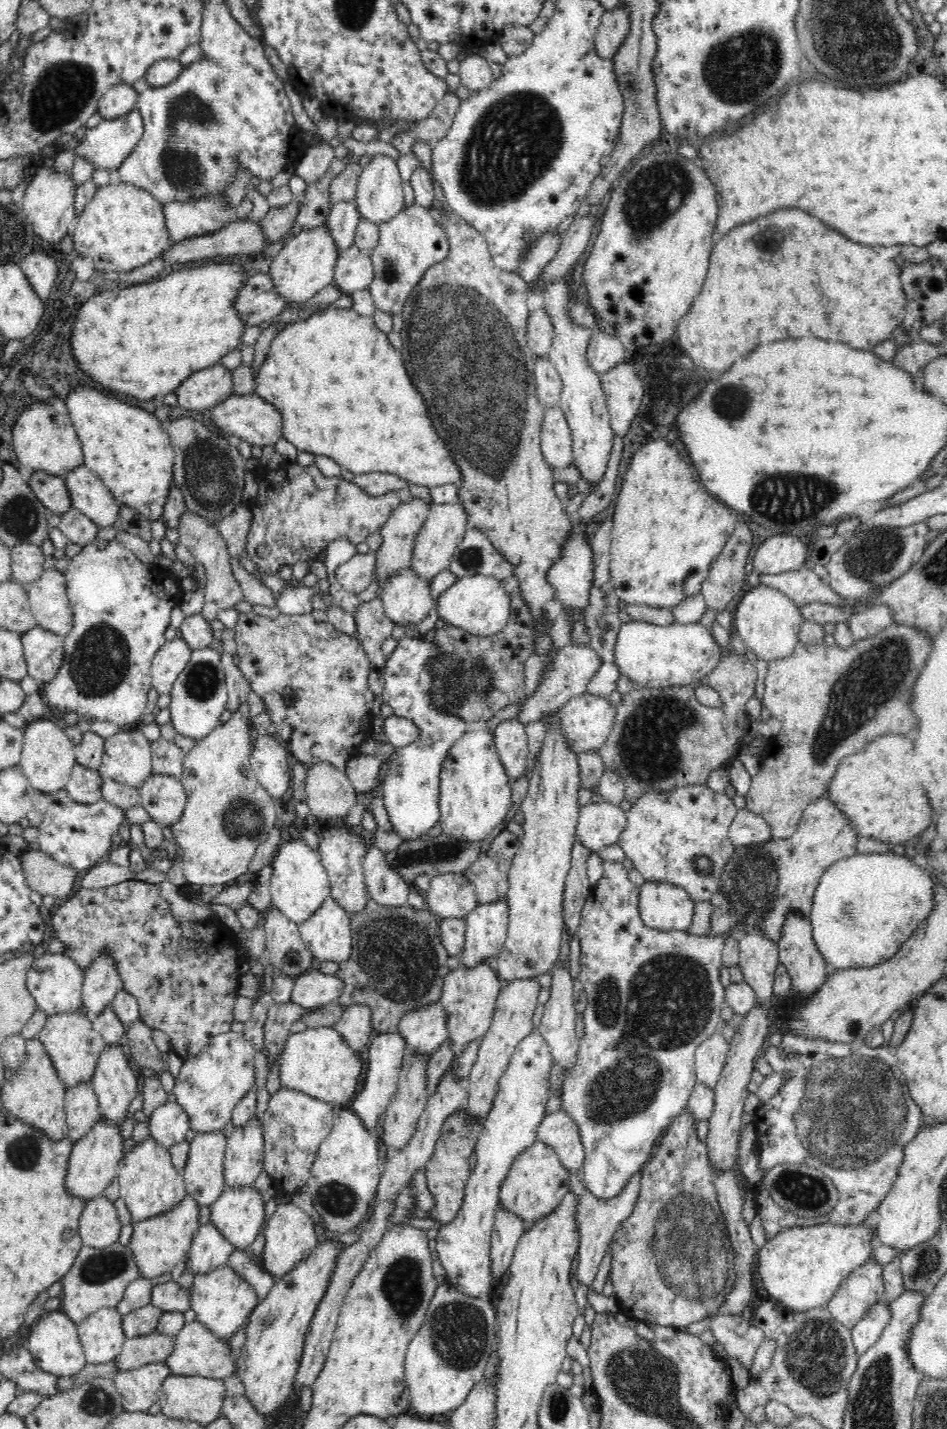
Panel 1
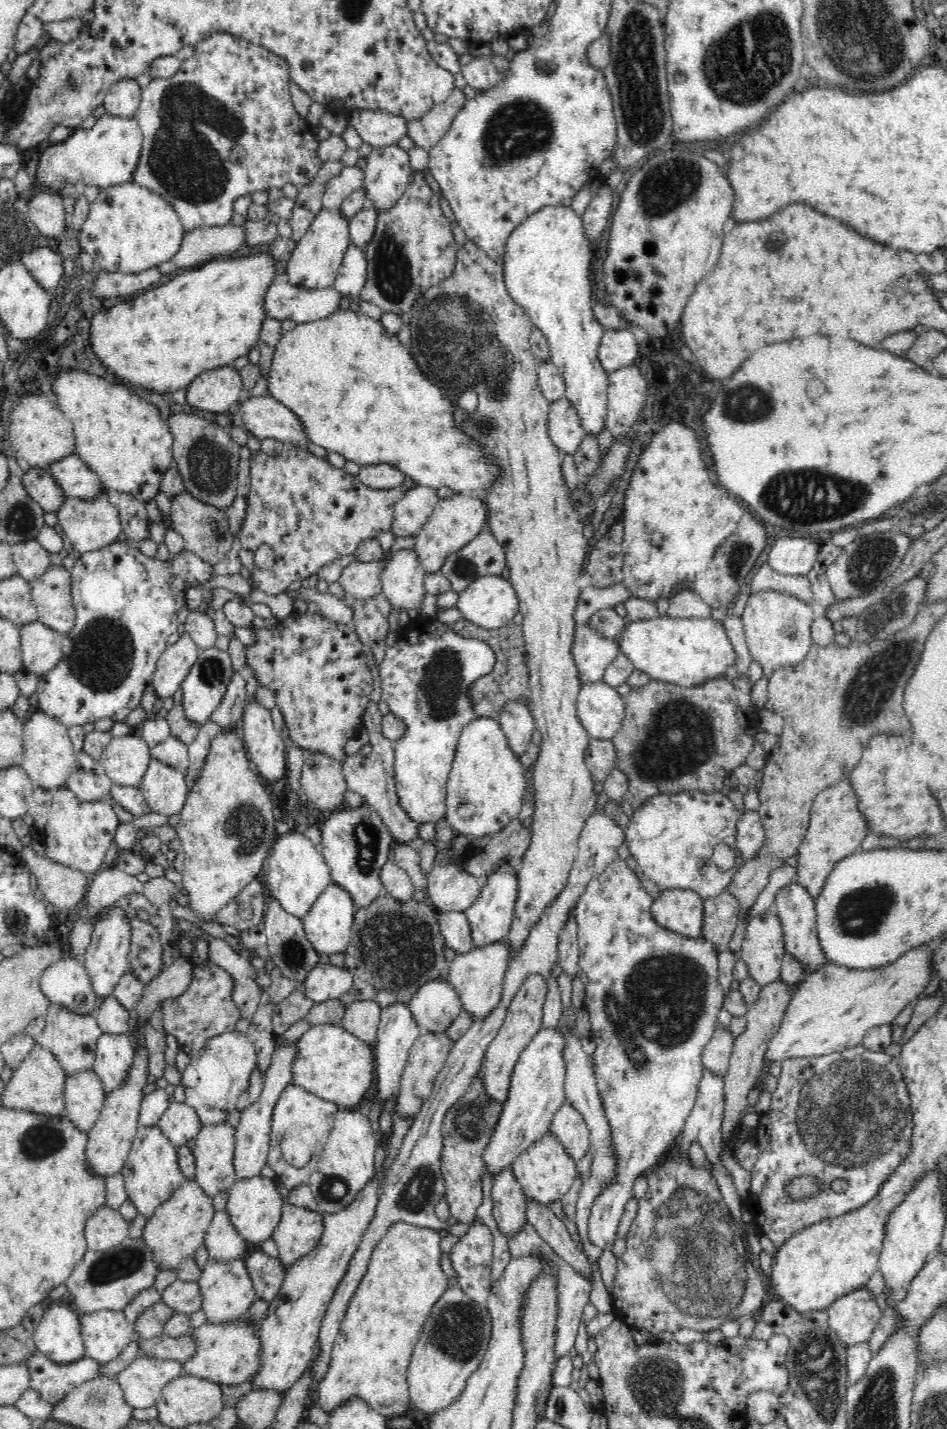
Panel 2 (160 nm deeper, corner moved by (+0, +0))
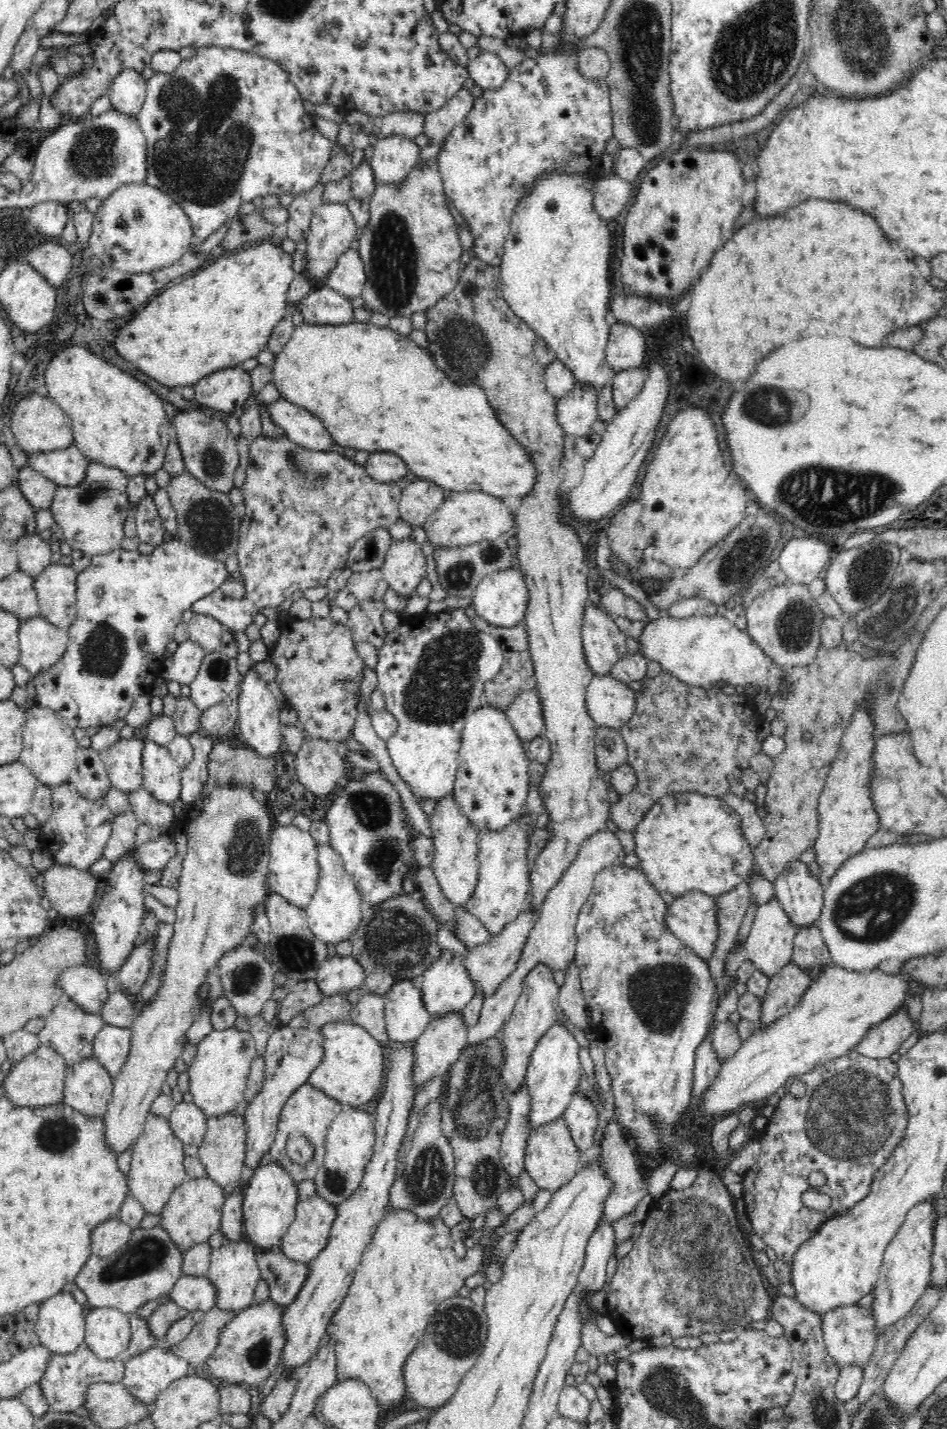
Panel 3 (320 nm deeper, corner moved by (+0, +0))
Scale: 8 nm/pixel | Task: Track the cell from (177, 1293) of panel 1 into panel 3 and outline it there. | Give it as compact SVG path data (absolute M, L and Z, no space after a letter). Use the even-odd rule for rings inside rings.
M182 1275L176 1280L169 1294L174 1303L189 1312L194 1310L208 1312L216 1307L216 1287L210 1283L207 1276Z

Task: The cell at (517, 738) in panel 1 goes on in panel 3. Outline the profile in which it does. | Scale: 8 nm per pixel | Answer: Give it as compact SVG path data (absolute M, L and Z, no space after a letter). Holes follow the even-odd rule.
M537 689L522 691L505 711L510 725L524 742L531 742L540 736L545 728L540 695Z

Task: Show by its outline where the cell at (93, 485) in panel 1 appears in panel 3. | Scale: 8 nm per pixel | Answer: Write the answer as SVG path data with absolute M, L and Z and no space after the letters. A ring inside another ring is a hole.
M75 444L64 450L30 453L27 457L30 468L42 473L57 486L73 487L85 479L88 459Z

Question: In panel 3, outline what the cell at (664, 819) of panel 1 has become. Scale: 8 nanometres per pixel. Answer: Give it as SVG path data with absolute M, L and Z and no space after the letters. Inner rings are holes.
M690 792L663 796L638 823L633 835L640 870L658 891L670 892L674 897L684 896L688 891L720 896L743 884L753 868L754 849L742 834L741 816L720 797Z

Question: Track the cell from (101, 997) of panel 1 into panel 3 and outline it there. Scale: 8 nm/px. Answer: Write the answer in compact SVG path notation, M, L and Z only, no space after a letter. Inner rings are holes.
M135 849L128 850L113 862L113 866L105 874L107 893L98 902L98 908L93 913L92 932L98 950L98 958L106 977L112 976L125 962L133 951L138 934L143 931L144 920L144 868L136 858Z

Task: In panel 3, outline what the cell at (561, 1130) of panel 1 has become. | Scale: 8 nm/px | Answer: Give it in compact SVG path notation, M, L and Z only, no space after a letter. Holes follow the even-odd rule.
M574 1093L573 1099L562 1114L576 1147L582 1153L594 1144L594 1136L598 1130L598 1116L600 1112L596 1105L582 1093Z

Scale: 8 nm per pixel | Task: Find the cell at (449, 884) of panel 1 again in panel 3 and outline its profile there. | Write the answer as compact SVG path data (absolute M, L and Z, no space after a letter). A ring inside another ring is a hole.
M453 794L444 796L438 800L435 804L434 812L430 817L430 828L432 829L432 841L434 843L434 857L431 868L436 875L440 890L452 904L467 902L476 888L479 877L479 864L477 861L479 846L477 845L477 841L479 840L480 831L476 830L476 827L470 824L470 819L462 813L462 809L458 808L458 803L456 803Z

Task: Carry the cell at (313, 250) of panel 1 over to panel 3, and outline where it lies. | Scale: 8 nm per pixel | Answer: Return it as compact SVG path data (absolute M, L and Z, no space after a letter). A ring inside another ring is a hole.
M317 202L310 220L309 232L307 233L308 248L305 260L305 276L315 287L323 286L330 272L336 268L336 264L342 258L344 252L350 249L350 244L357 239L359 229L356 221L347 205L339 202Z

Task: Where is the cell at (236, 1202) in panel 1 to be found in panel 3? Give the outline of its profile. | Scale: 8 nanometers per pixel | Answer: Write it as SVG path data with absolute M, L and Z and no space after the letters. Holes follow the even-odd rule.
M272 1161L255 1169L243 1190L243 1226L248 1238L264 1248L280 1245L288 1228L295 1220L299 1204L297 1182L288 1175L284 1166Z

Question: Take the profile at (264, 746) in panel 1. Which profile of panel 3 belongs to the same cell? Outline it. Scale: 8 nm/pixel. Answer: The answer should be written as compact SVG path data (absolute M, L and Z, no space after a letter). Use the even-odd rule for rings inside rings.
M251 668L246 672L238 689L238 730L244 737L244 744L252 748L259 756L274 759L281 748L283 735L280 724L281 710L268 688L268 682L262 680L258 672Z

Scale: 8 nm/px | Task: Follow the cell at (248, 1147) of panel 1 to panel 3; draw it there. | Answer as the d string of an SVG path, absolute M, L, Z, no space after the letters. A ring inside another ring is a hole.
M277 1026L272 1036L268 1039L266 1050L263 1054L265 1060L265 1075L260 1092L248 1103L243 1115L246 1121L246 1158L244 1162L249 1167L256 1169L259 1162L270 1150L278 1130L280 1112L286 1101L302 1086L308 1083L309 1076L314 1068L322 1062L324 1035L319 1027L291 1028Z

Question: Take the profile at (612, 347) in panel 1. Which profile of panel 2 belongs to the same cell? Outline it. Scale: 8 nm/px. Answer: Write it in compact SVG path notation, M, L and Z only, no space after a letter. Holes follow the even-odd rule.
M605 329L598 346L598 359L608 374L634 365L638 343L630 329Z

